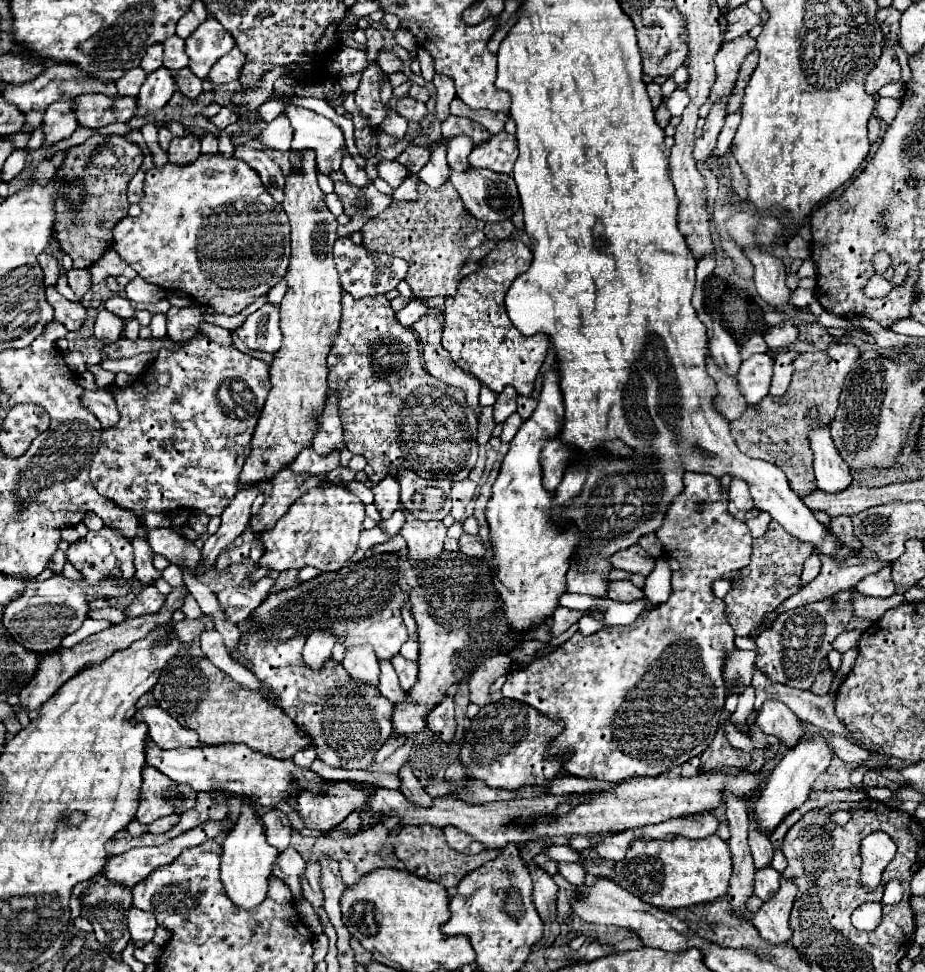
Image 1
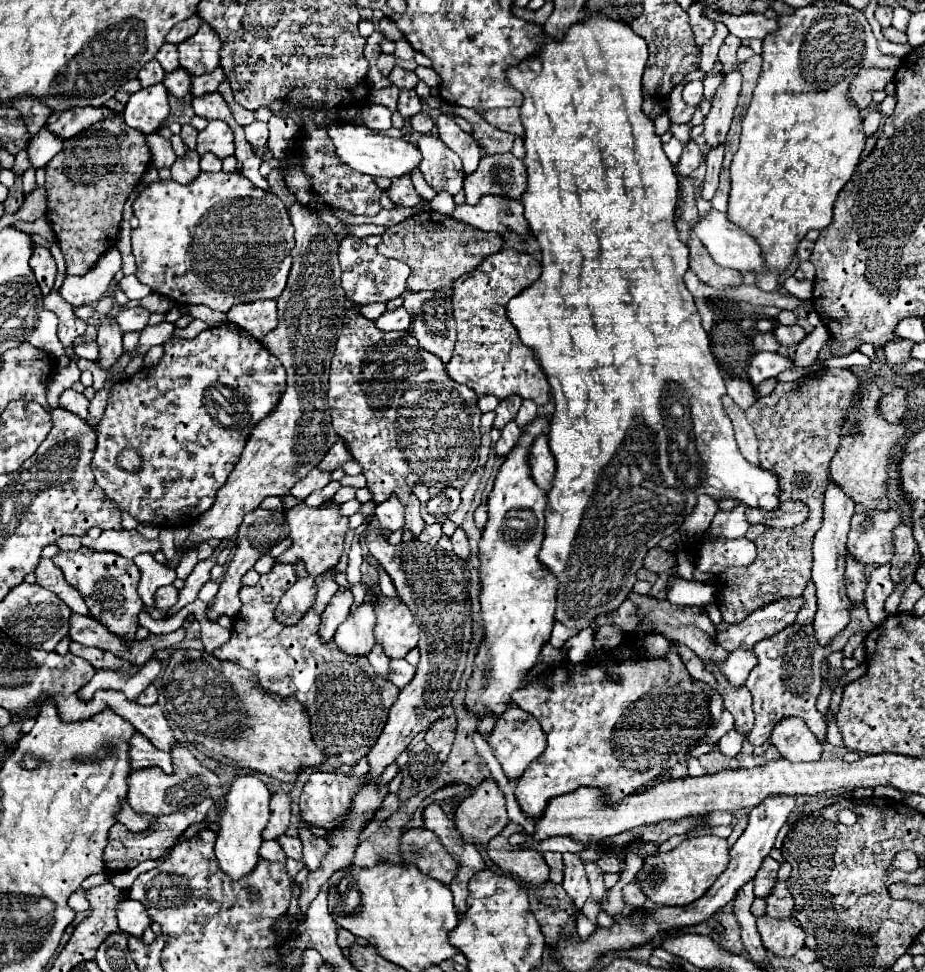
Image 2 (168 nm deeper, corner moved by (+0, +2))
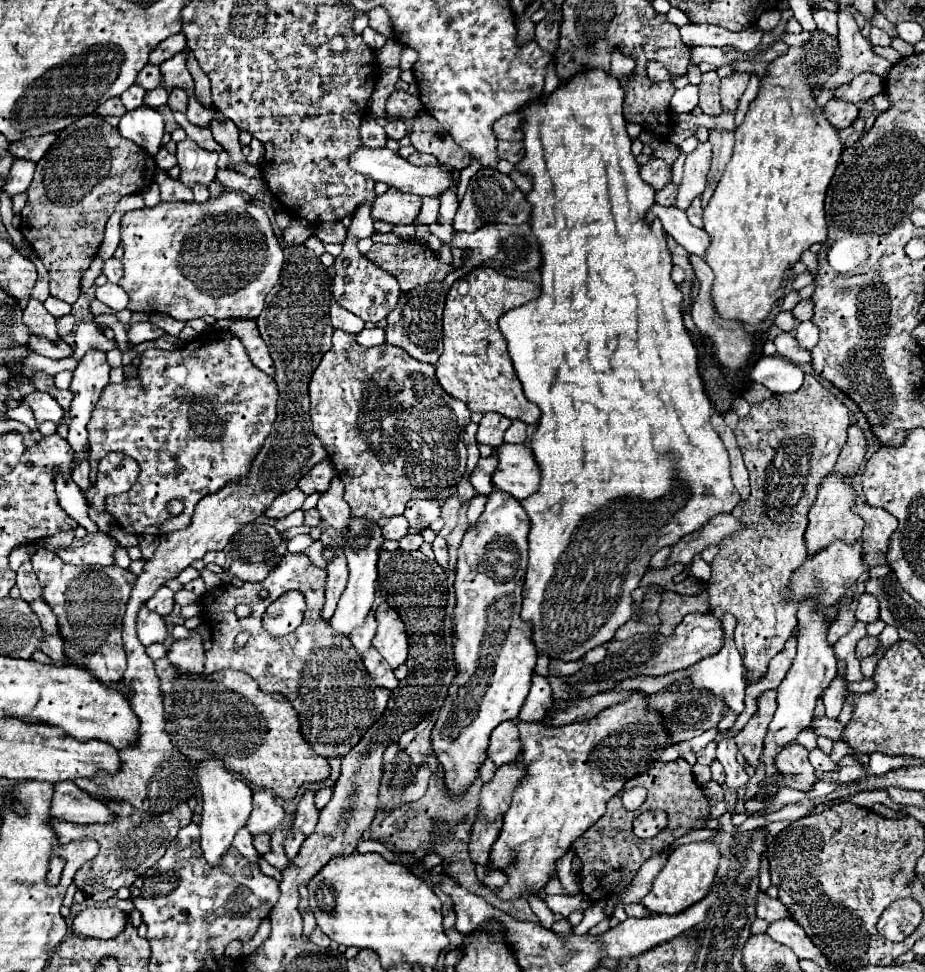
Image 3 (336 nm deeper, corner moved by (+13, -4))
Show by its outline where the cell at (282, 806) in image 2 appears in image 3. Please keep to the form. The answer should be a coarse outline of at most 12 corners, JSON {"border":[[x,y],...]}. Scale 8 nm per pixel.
{"border":[[270,791],[254,793],[246,827],[252,835],[272,833],[286,811]]}

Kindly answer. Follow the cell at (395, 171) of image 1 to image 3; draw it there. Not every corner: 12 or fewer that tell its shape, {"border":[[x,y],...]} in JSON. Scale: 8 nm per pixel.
{"border":[[390,187],[372,205],[372,219],[414,223],[420,197]]}

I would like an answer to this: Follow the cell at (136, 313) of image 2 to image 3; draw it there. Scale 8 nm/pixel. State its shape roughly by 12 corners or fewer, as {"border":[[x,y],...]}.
{"border":[[132,323],[128,339],[138,345],[164,335],[152,323]]}

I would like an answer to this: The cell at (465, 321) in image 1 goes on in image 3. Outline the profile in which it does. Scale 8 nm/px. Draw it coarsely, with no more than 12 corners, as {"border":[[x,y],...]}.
{"border":[[476,267],[452,285],[436,379],[470,411],[538,423],[498,329],[538,295]]}

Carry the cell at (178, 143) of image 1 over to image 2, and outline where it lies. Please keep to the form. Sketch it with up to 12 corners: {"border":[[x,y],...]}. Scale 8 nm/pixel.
{"border":[[187,151],[171,165],[173,181],[187,185],[199,177],[199,155]]}

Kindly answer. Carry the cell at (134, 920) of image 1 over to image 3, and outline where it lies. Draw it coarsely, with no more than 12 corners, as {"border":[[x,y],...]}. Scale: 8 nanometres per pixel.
{"border":[[94,905],[74,917],[74,933],[112,939],[126,927],[116,907]]}

